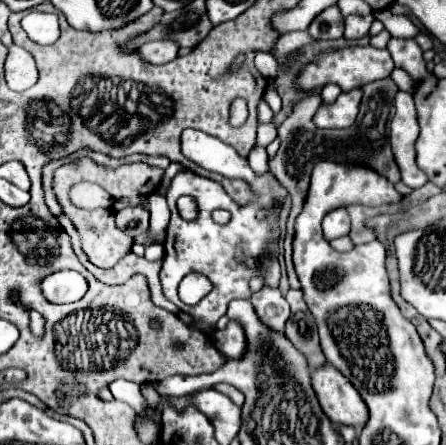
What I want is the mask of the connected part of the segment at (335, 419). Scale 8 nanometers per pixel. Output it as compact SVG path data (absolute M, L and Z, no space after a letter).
M330 363L312 371L312 387L322 411L336 425L358 425L368 421L368 407L354 385Z

